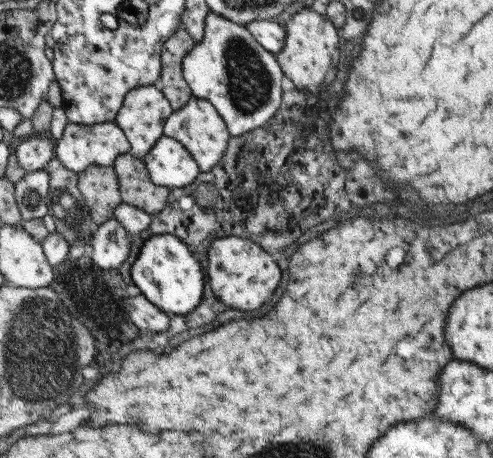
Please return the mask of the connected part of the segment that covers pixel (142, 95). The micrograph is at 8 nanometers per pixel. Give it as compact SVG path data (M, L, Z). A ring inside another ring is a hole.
M158 84L134 87L128 91L114 122L125 133L130 142L129 153L136 158L144 159L146 153L154 147L154 143L164 136L164 123L172 115L172 112L170 102Z

